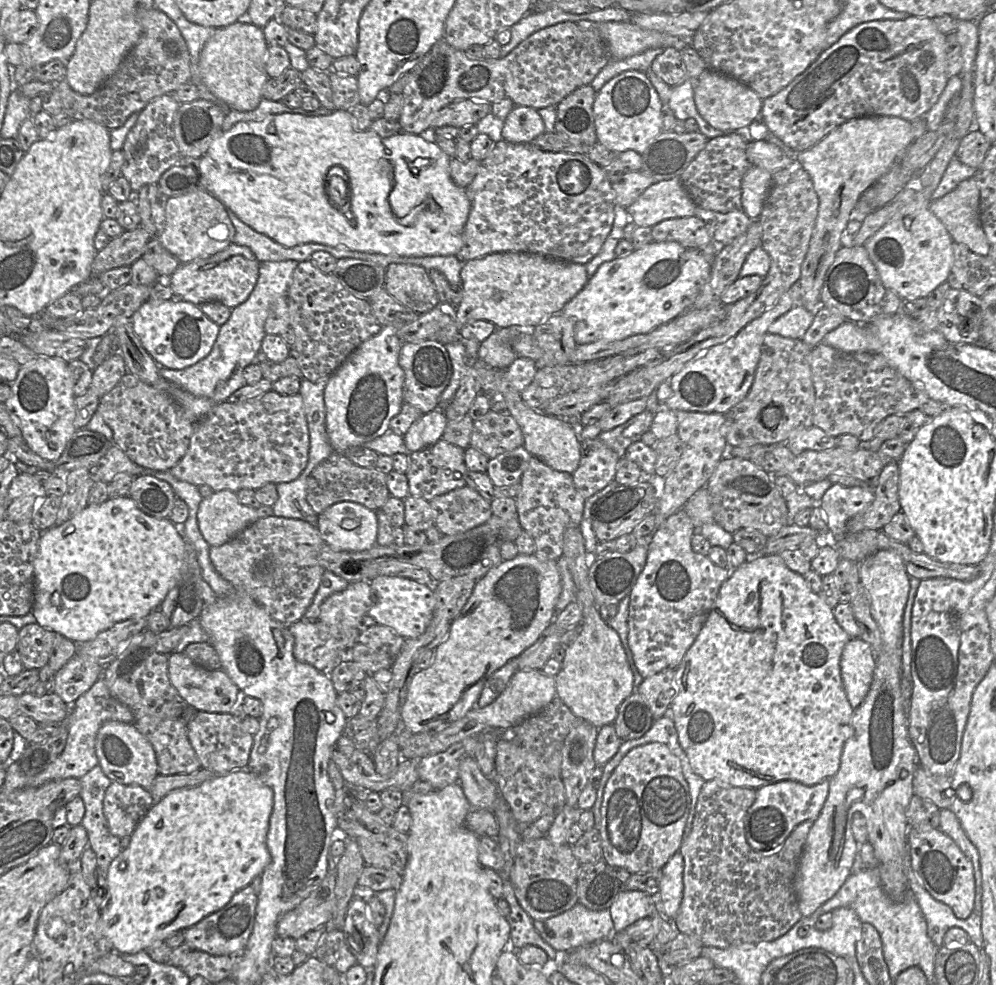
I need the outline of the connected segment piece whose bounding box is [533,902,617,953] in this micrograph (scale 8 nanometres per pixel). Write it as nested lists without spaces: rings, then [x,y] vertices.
[[[581,903],[557,916],[534,920],[534,927],[542,939],[559,953],[603,939],[613,940],[617,932],[610,910],[590,910]]]

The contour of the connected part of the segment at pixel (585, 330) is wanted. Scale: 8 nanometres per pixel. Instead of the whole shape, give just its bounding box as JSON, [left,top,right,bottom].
[562,241,712,345]

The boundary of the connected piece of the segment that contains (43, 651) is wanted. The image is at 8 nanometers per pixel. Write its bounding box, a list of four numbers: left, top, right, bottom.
[17,623,57,670]

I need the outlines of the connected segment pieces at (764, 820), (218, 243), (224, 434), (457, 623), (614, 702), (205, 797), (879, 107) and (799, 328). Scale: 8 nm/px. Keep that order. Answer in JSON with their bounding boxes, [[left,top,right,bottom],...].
[[745,779,829,852],[158,191,235,264],[169,390,310,491],[401,554,561,733],[554,526,634,729],[101,770,273,954],[759,16,948,153],[768,305,815,339]]

